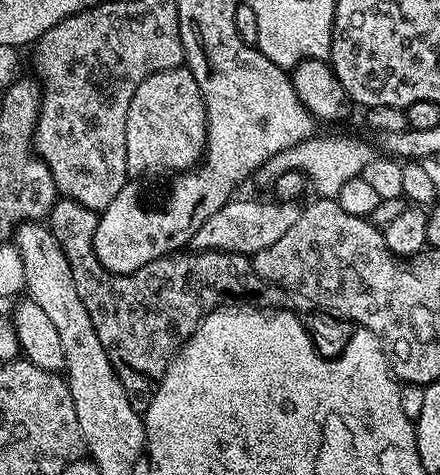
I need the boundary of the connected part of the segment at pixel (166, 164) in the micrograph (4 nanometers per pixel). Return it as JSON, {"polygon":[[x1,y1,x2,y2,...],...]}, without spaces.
{"polygon":[[187,66,150,74,150,78,146,78,142,86,134,90,134,98,130,98,130,110,126,110,126,166,129,173,152,172,155,168,165,168,171,174,187,172,203,161,207,145,206,106,198,90,198,82,194,82,194,74]]}

